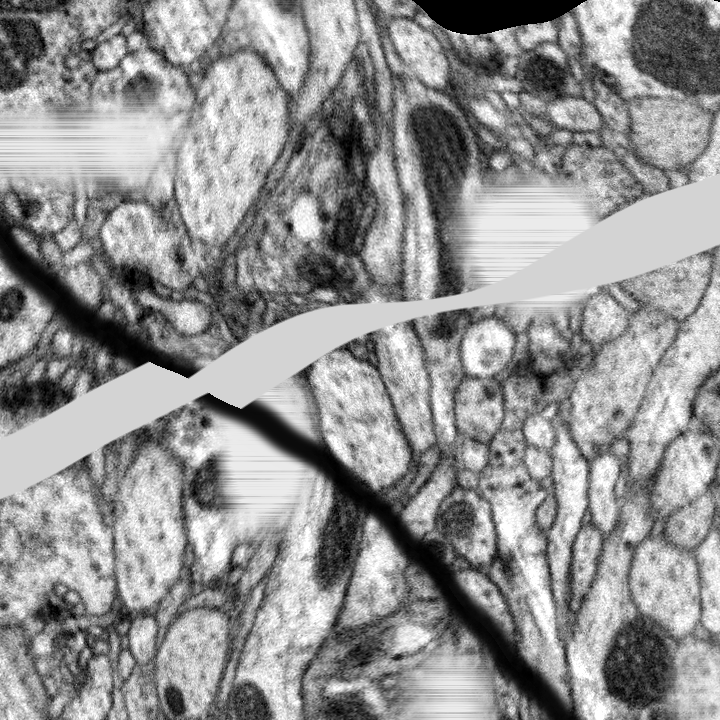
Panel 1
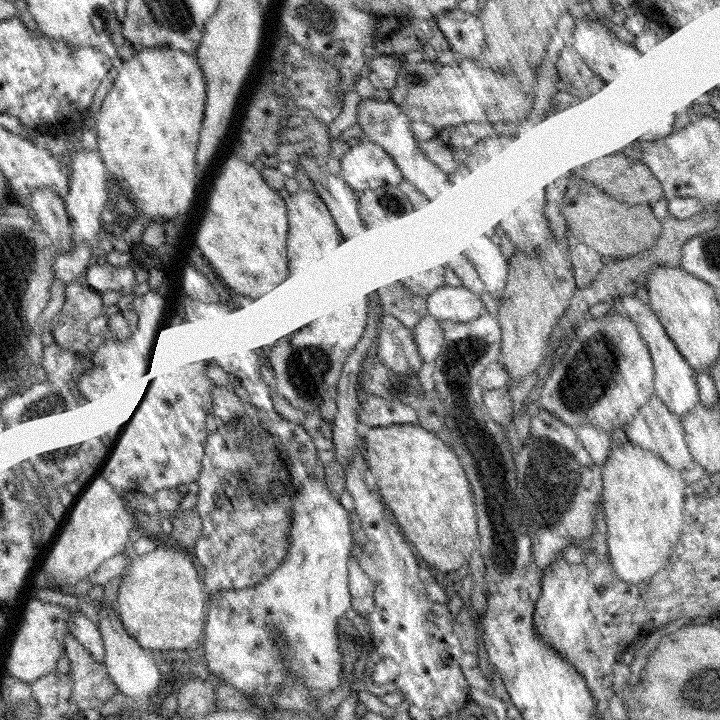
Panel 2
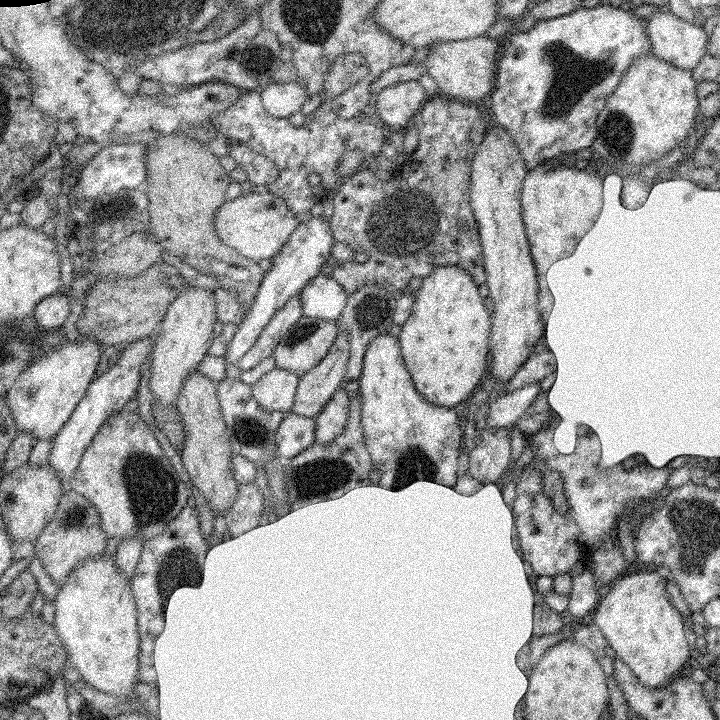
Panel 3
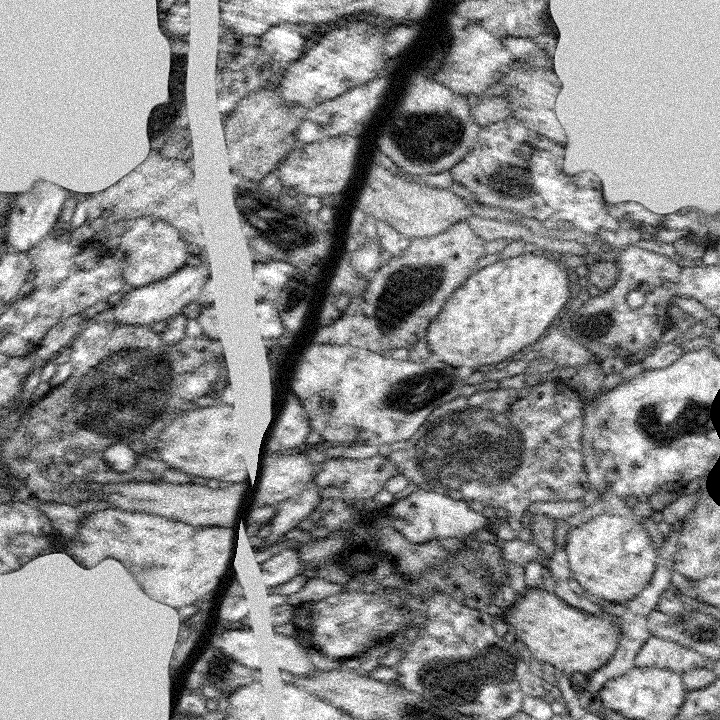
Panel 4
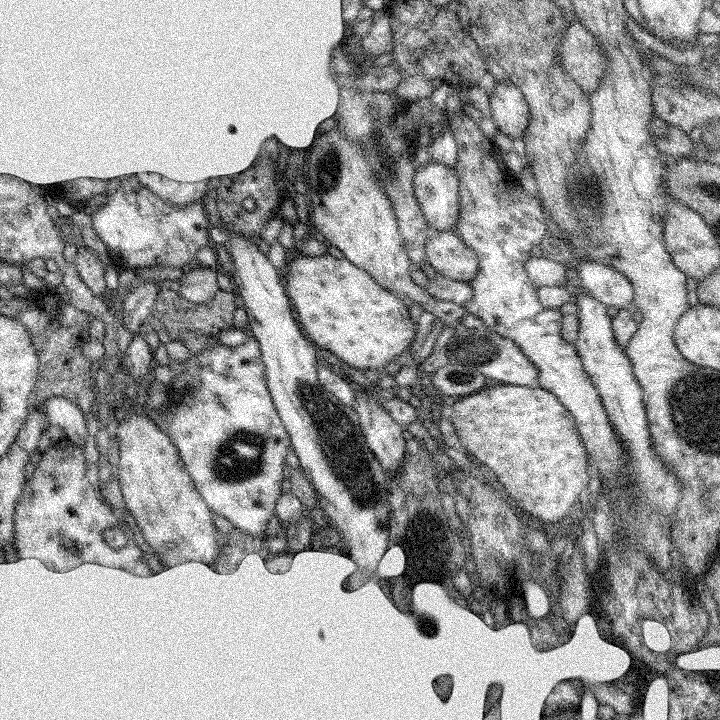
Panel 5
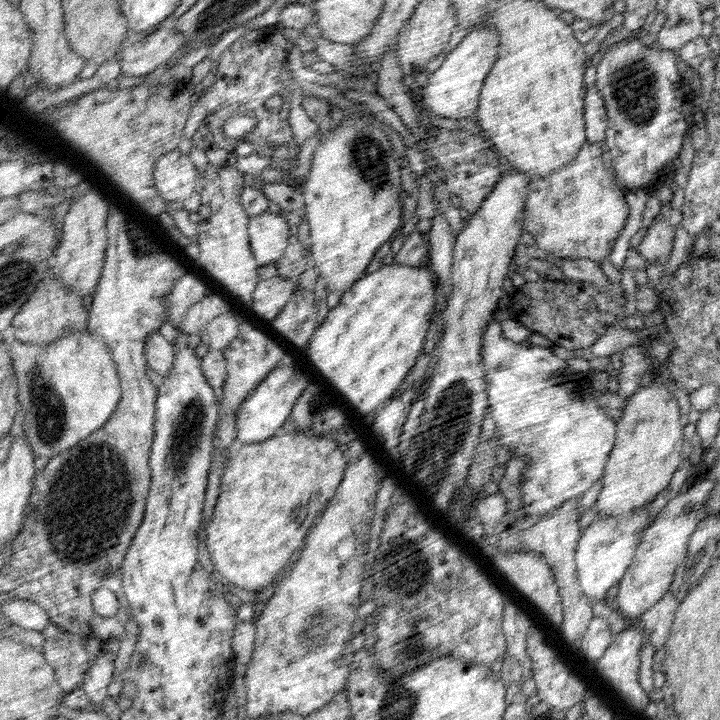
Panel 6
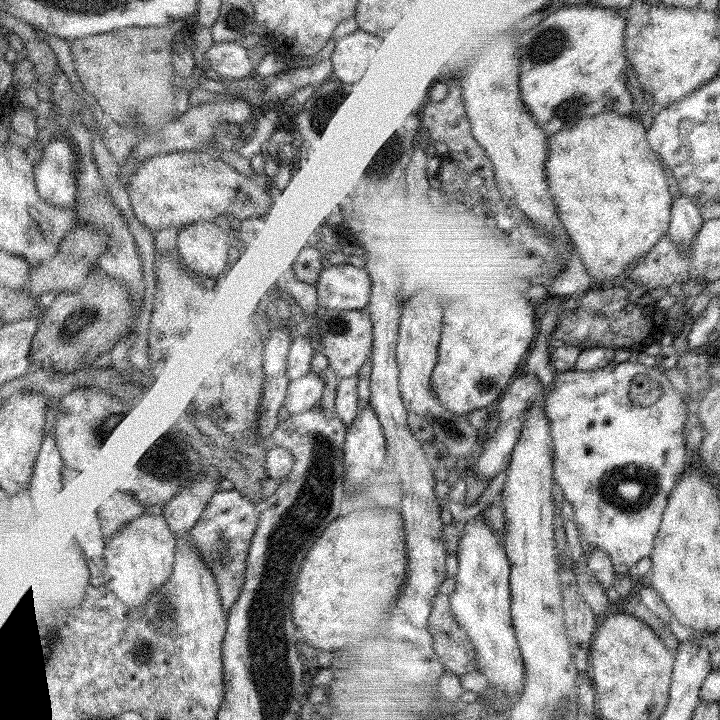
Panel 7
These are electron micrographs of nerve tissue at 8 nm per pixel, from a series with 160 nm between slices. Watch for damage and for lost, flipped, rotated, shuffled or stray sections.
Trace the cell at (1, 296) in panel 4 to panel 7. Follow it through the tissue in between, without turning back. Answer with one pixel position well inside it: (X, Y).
(231, 60)

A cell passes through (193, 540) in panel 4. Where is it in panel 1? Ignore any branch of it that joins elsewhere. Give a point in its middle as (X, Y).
(234, 131)

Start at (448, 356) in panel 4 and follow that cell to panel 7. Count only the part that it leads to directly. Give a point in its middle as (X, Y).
(355, 561)

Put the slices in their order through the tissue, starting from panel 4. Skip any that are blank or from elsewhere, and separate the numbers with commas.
4, 3, 2, 7, 1, 5, 6

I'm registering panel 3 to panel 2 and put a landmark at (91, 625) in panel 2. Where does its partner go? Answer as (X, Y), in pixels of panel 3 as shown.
(630, 708)

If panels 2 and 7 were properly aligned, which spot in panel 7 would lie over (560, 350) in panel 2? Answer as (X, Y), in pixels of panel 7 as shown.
(209, 447)

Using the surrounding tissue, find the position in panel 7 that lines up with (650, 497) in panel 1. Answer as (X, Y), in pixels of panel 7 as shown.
(148, 463)

